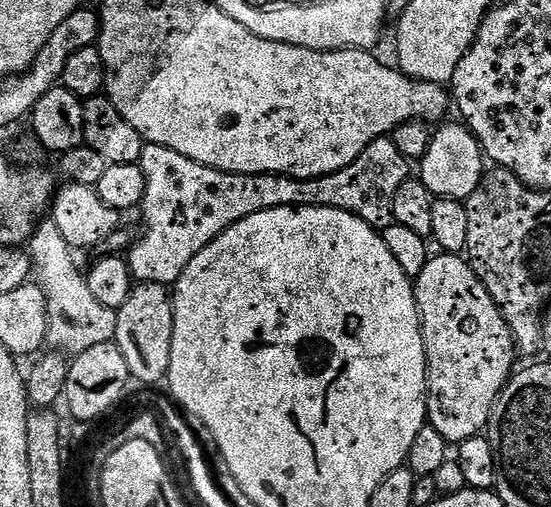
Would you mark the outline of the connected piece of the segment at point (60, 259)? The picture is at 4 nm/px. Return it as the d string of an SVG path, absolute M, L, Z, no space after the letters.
M50 219L41 220L35 232L29 238L28 249L33 258L34 279L43 293L47 303L47 344L56 351L76 356L82 351L99 343L113 342L117 333L117 313L115 309L104 307L96 300L86 281L85 274L76 267L75 252L59 234L57 225Z

